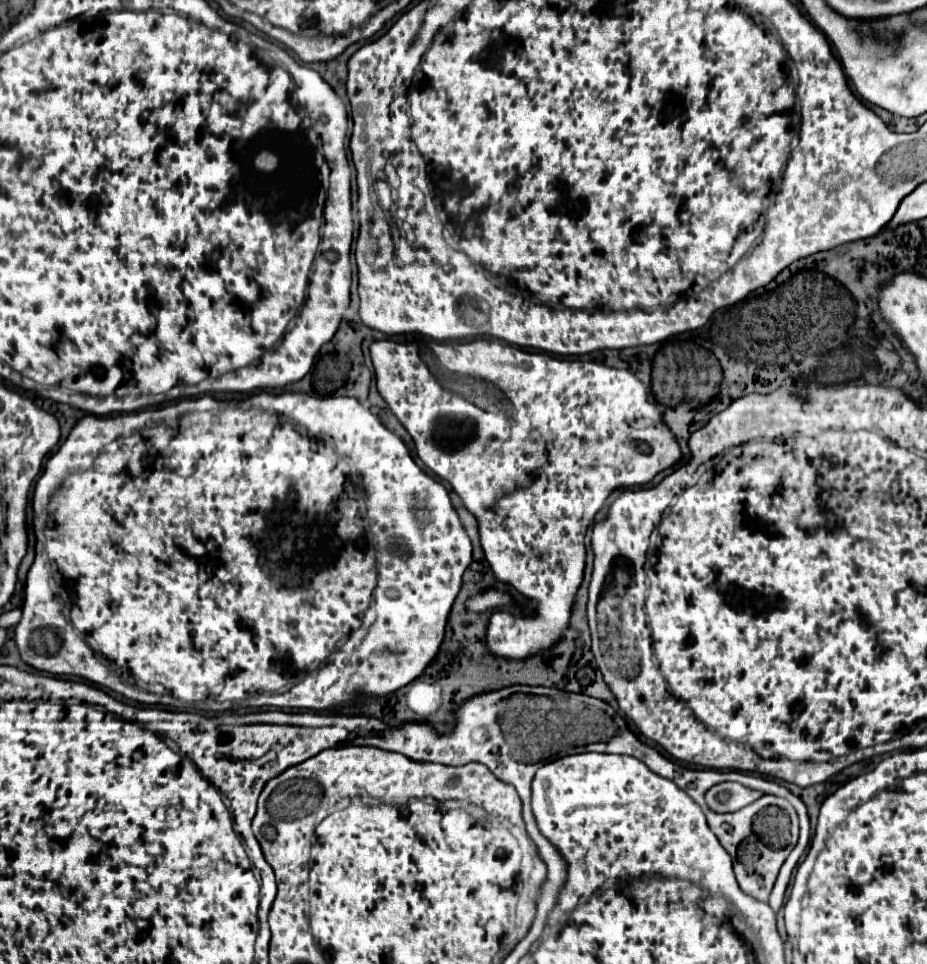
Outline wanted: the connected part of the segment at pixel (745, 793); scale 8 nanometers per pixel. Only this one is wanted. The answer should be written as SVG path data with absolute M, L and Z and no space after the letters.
M723 782L709 790L707 804L711 810L717 810L717 812L735 812L759 800L761 796L763 796L761 790L745 788L743 784L737 784L737 782Z

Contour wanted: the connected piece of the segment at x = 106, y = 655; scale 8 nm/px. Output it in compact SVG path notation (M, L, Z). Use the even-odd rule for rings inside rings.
M261 392L258 394L254 394L251 398L247 398L243 401L236 400L219 400L216 399L212 395L203 395L202 398L182 398L179 402L175 402L175 404L169 404L169 406L163 406L163 408L153 408L153 410L143 410L143 412L135 412L135 414L117 414L117 416L107 416L107 418L101 418L101 416L85 416L85 418L81 418L77 424L75 424L75 428L71 430L71 434L67 436L65 442L61 444L61 448L45 462L45 470L43 470L43 474L39 476L39 480L37 480L37 484L35 484L35 490L33 490L33 512L35 512L35 516L33 516L33 530L35 530L35 536L37 536L37 540L45 540L45 550L39 550L37 552L37 558L35 558L35 562L33 562L33 566L31 566L31 570L29 570L29 574L27 574L27 586L25 586L25 602L23 602L23 608L21 608L21 612L23 612L23 616L21 616L21 622L15 626L15 644L17 644L17 648L19 648L19 654L21 654L21 660L25 662L25 664L29 664L29 666L33 666L35 670L41 670L41 672L51 672L51 674L67 674L67 676L79 676L79 678L85 678L85 680L91 680L93 684L97 684L97 686L103 686L103 688L109 688L109 690L113 690L113 692L117 692L117 694L121 694L121 696L125 696L127 700L133 700L133 702L139 702L139 704L145 704L145 706L155 706L155 704L163 704L163 706L173 706L175 704L175 698L177 700L183 700L183 702L201 702L201 700L207 700L207 698L213 698L215 702L233 702L233 704L237 704L239 708L243 708L243 706L249 706L249 708L301 708L301 710L313 710L313 712L335 712L335 710L339 710L341 706L349 706L349 704L353 704L353 700L355 700L355 696L359 696L359 694L363 694L363 696L387 696L387 694L391 694L391 692L397 692L399 688L403 688L403 686L407 686L409 682L413 682L415 678L419 678L421 674L425 674L425 670L427 670L427 666L435 660L435 656L437 656L437 652L439 652L439 646L441 646L441 642L443 642L443 638L445 638L445 626L447 626L447 618L449 618L449 612L451 612L451 606L453 606L453 602L455 602L455 598L457 598L457 594L459 594L459 590L461 590L461 576L463 576L463 572L467 570L467 566L471 564L471 552L473 552L473 546L471 546L471 540L469 540L469 536L467 536L467 532L465 532L465 528L463 528L463 524L459 522L459 516L457 516L457 512L455 512L455 508L453 508L453 504L451 504L451 500L449 500L449 494L447 494L447 490L445 490L445 486L443 484L439 484L439 482L435 482L431 476L427 476L427 474L423 474L423 470L413 462L413 458L409 456L409 450L407 450L407 446L403 444L403 440L395 434L395 432L391 432L391 430L387 430L383 424L381 424L381 420L379 420L379 416L377 414L373 414L369 408L365 408L357 398L347 397L347 396L320 396L315 394L315 396L309 396L309 394L303 394L303 392L285 392L285 394L269 394L269 392ZM45 558L49 560L49 564L53 566L53 562L55 562L55 570L61 574L61 578L63 578L63 582L65 582L65 588L67 588L67 592L69 592L69 622L71 622L71 626L69 626L69 622L65 622L65 616L61 614L61 606L57 606L57 602L53 602L53 592L49 590L49 570L47 570L47 566L45 566ZM369 602L371 602L371 606L373 606L373 610L375 610L375 614L377 614L377 620L373 622L373 626L369 628L369 632L367 632L367 636L365 636L365 640L353 650L353 652L345 652L345 650L341 650L343 648L343 644L347 642L347 636L353 632L353 630L357 630L357 628L361 628L361 620L363 620L363 616L365 616L365 610L369 608ZM245 670L253 670L253 678L245 678ZM297 678L305 678L303 682L299 682L297 686L293 686L289 692L285 692L287 688L289 688L289 684L291 682L297 682Z

